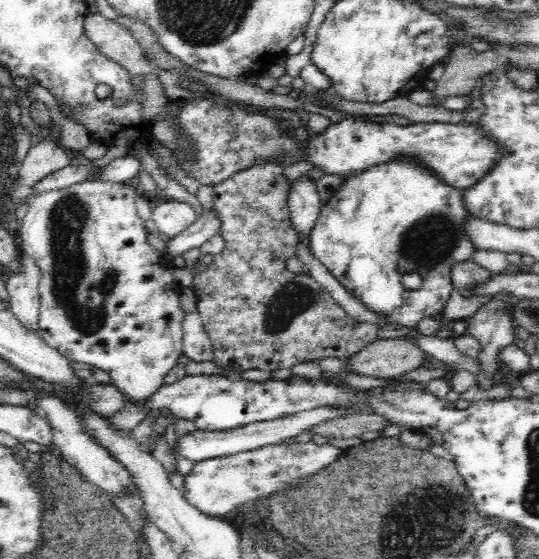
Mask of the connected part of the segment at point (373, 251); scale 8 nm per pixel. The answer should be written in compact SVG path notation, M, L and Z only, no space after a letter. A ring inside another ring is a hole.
M404 158L404 160L396 160L396 162L392 160L392 162L388 162L388 164L372 166L372 168L368 168L364 174L354 176L354 178L350 178L348 182L342 183L342 186L337 190L334 196L321 207L320 218L317 219L314 228L309 234L308 245L314 257L328 268L330 275L334 276L335 280L338 280L352 296L361 300L370 310L381 314L387 322L391 322L391 324L395 324L395 326L414 326L418 320L422 320L424 317L434 318L440 314L441 309L450 298L450 291L453 290L453 285L451 284L452 264L468 261L471 254L475 251L474 247L472 247L472 243L468 241L468 237L466 237L464 231L462 231L462 221L471 216L462 198L462 192L447 186L430 170L427 170L418 162L413 162L413 160ZM412 270L418 272L418 274L422 276L422 281L424 281L422 282L422 288L414 292L406 291L402 287L402 284L400 284L401 277L406 274L406 272L412 272Z

